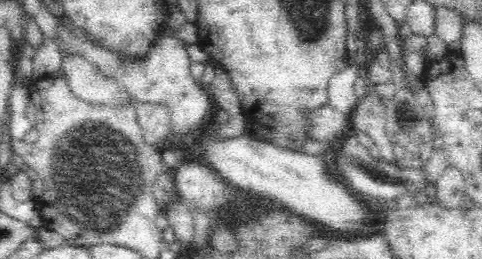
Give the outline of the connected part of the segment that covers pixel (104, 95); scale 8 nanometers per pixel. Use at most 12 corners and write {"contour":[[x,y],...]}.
{"contour":[[66,59],[60,75],[80,99],[128,99],[82,59]]}

